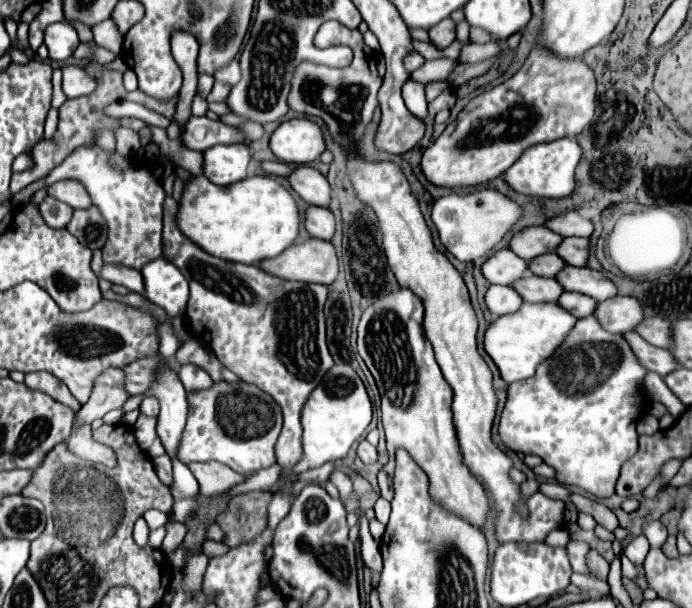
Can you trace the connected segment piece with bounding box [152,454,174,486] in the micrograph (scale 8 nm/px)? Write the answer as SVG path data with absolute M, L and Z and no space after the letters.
M164 454L164 456L160 456L160 460L152 460L152 462L154 462L154 470L156 470L158 478L160 478L166 486L170 486L170 484L174 482L174 478L172 478L172 464L170 464L170 456L168 456L168 454Z

